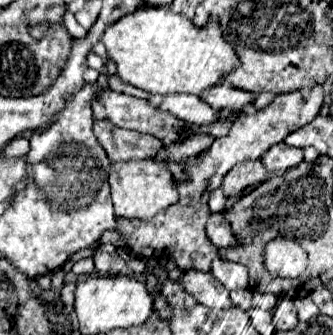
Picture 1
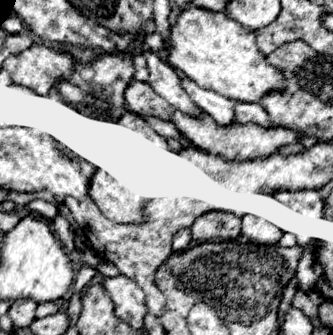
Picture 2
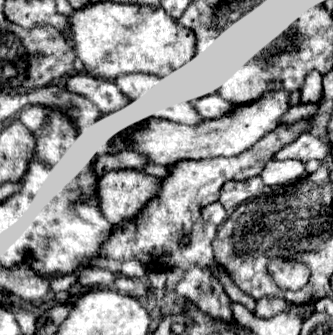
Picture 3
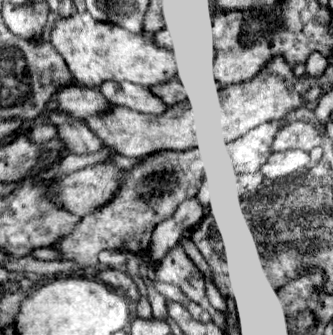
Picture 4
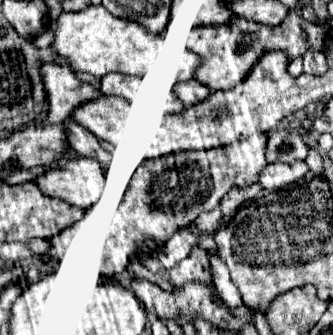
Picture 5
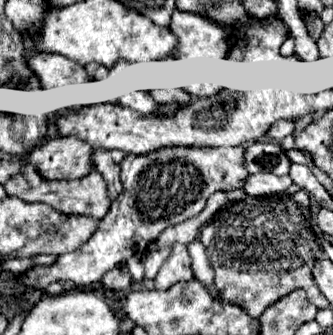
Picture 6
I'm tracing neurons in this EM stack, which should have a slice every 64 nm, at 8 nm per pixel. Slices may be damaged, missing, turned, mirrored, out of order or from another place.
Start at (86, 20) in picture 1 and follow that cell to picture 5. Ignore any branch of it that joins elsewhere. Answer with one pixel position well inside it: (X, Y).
(75, 2)

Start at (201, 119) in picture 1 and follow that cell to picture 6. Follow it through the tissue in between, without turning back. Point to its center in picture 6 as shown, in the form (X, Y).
(141, 101)

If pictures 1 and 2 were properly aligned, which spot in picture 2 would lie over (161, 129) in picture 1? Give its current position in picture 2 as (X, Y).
(189, 117)

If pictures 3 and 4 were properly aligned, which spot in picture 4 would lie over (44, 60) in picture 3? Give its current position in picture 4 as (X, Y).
(45, 73)

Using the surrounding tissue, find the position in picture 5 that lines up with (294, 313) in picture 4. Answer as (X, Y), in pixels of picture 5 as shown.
(279, 321)

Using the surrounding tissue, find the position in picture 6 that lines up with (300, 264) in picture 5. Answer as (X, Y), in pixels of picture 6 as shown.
(287, 270)

